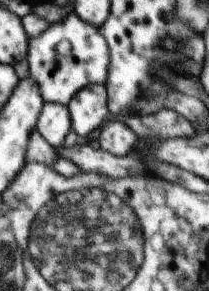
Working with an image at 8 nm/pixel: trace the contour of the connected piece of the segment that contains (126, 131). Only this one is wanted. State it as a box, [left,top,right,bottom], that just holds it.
[98,121,138,156]

